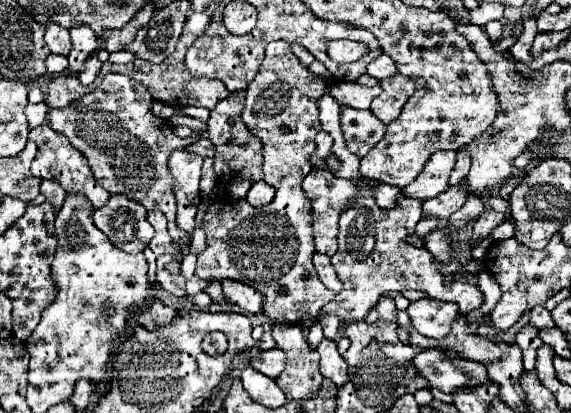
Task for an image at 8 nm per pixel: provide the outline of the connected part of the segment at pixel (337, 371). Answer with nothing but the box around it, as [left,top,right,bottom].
[316,339,348,387]

